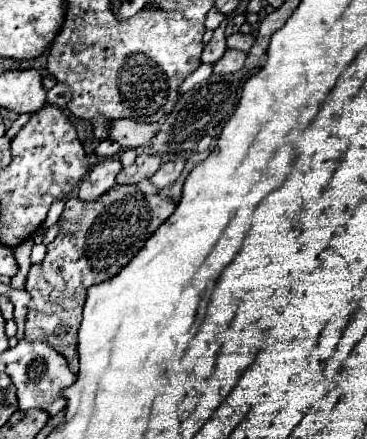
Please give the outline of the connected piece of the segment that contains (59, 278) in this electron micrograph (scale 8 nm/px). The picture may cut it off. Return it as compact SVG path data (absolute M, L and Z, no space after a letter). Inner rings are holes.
M115 184L93 202L69 198L59 220L59 234L47 246L43 262L33 264L25 290L31 294L25 340L43 340L69 362L73 374L79 372L77 330L87 296L87 288L113 278L145 244L145 240L173 214L175 202L163 194L143 194L135 184Z

